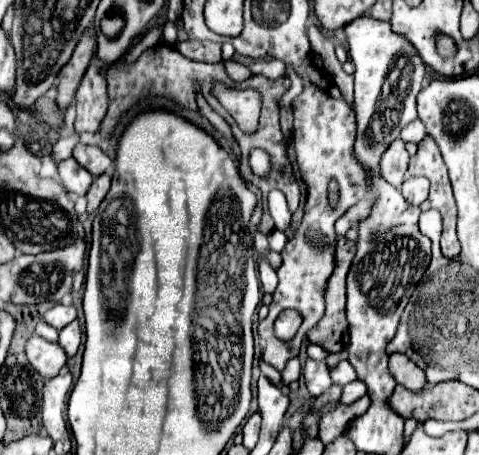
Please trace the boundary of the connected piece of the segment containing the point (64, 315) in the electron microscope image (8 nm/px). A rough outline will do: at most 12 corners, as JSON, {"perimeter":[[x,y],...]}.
{"perimeter":[[55,304],[43,320],[61,330],[77,318],[75,306]]}

